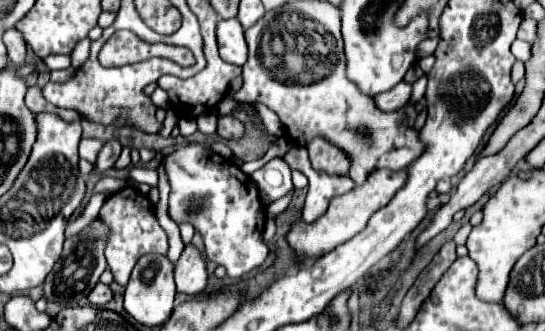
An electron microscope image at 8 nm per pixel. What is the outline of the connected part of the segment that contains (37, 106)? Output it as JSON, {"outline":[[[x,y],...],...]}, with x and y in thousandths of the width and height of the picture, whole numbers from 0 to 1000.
{"outline":[[[55,260],[51,284],[48,284],[48,320],[55,320],[55,332],[62,344],[70,338],[106,338],[106,332],[125,332],[125,326],[106,326],[92,308],[84,308],[84,296],[77,290],[77,266],[73,260]]]}

